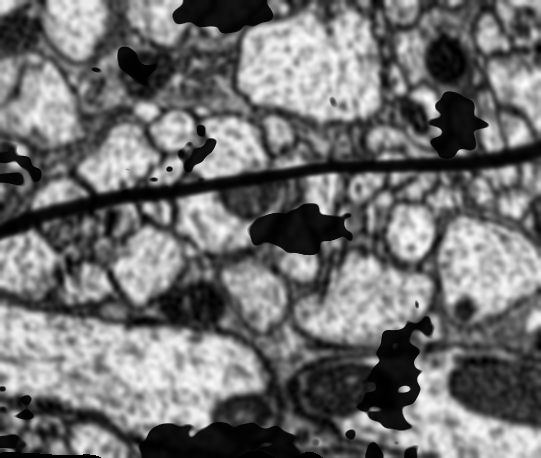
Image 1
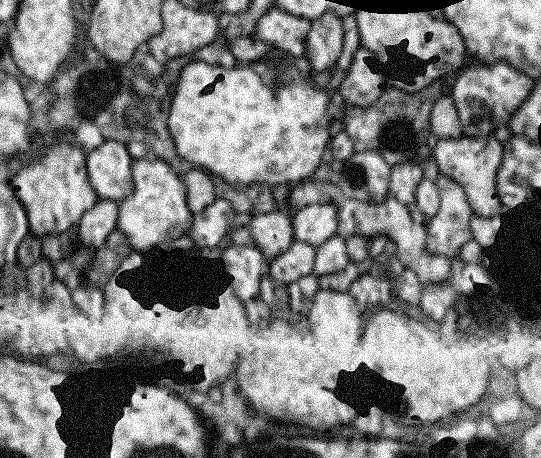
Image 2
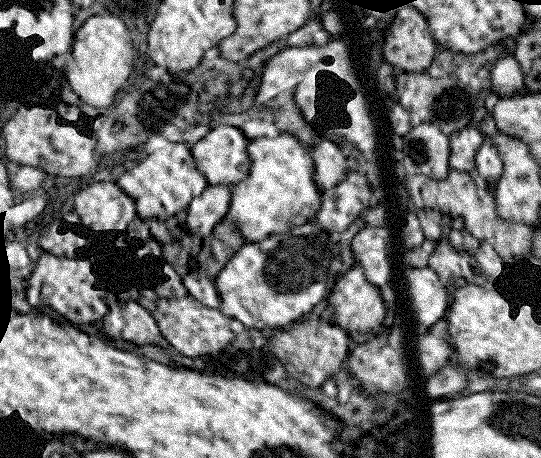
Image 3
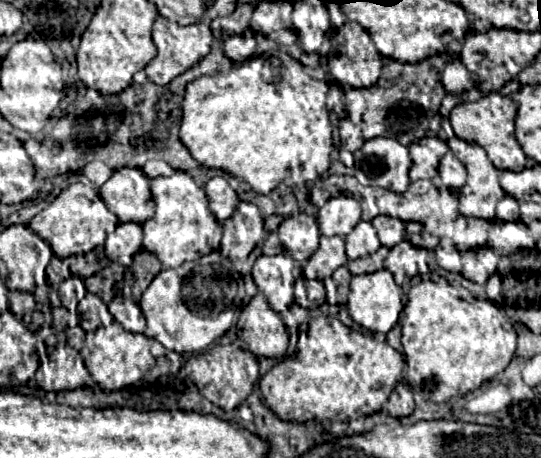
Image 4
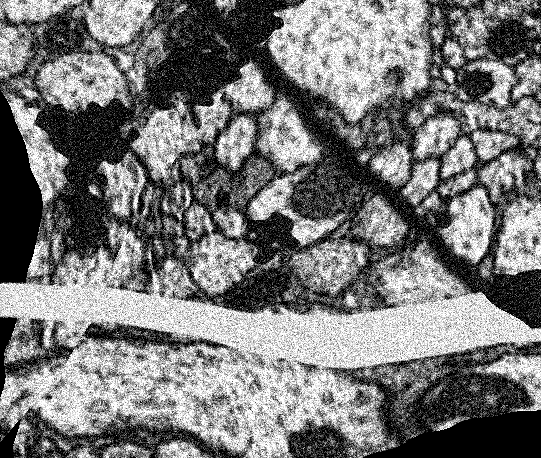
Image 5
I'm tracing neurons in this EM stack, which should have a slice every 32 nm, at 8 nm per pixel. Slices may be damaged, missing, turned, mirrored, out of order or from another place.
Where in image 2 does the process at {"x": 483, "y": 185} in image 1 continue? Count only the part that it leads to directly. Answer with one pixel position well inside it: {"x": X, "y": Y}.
{"x": 410, "y": 290}

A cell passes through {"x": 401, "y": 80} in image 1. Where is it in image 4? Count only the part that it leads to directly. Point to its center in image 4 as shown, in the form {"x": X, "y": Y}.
{"x": 352, "y": 137}

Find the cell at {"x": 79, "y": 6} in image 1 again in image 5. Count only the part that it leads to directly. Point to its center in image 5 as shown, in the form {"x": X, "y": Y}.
{"x": 124, "y": 1}

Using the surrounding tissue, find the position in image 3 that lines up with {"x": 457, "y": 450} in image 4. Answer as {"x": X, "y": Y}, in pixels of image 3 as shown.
{"x": 518, "y": 419}

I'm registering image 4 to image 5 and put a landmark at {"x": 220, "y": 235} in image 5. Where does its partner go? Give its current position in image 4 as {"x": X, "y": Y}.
{"x": 117, "y": 327}

